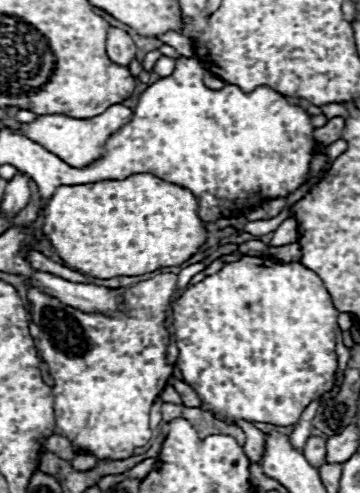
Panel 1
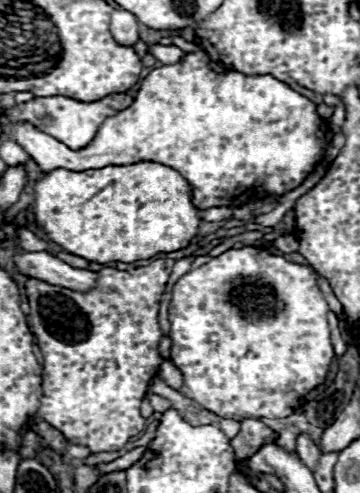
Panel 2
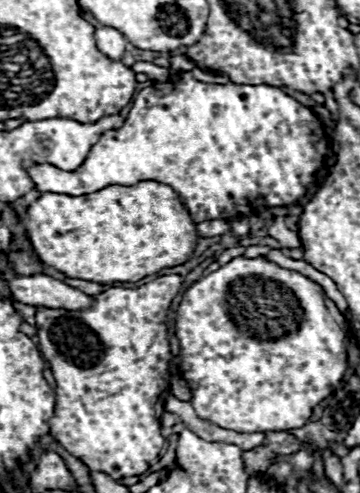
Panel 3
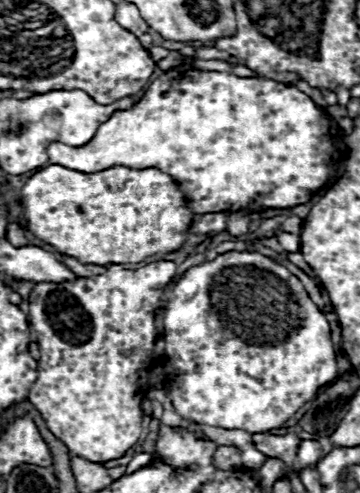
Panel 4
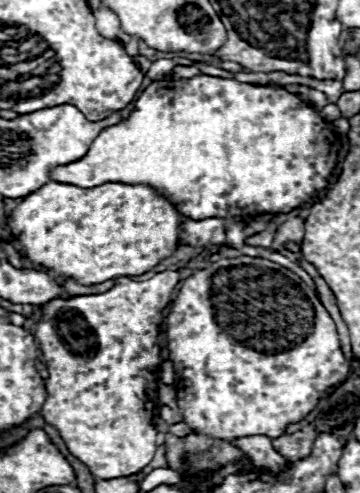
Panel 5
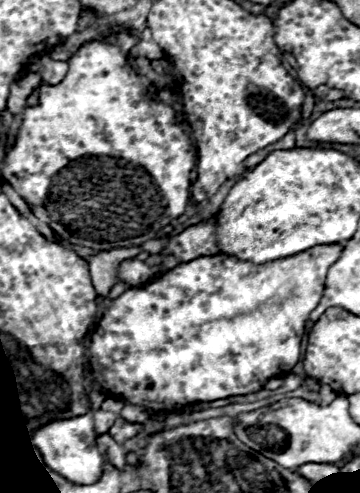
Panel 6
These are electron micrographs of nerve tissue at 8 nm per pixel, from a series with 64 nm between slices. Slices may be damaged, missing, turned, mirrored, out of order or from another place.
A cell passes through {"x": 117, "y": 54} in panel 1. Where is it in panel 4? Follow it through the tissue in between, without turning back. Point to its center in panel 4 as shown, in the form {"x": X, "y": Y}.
{"x": 128, "y": 15}

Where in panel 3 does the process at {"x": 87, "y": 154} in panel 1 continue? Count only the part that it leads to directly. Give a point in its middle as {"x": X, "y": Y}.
{"x": 64, "y": 142}

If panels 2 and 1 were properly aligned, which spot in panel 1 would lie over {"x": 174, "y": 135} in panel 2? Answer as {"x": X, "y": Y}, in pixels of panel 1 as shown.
{"x": 172, "y": 148}

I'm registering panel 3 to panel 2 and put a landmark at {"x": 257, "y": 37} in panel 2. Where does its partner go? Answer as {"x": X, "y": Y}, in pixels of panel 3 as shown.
{"x": 246, "y": 47}

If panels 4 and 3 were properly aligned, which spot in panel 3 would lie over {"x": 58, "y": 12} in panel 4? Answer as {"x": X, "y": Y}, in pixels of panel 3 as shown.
{"x": 36, "y": 38}

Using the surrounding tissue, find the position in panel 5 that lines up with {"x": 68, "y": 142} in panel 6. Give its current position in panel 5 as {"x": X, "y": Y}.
{"x": 274, "y": 375}

